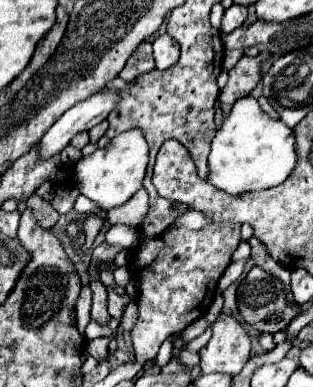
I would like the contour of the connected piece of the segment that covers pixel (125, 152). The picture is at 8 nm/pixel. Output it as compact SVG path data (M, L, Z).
M138 129L116 135L108 147L96 149L74 165L74 181L82 195L94 201L100 209L112 209L126 203L140 187L148 165L148 143Z

